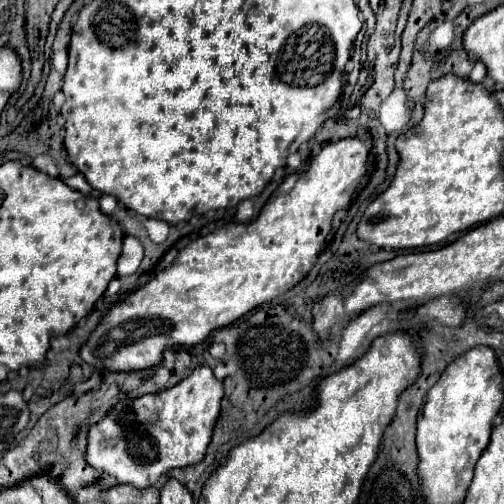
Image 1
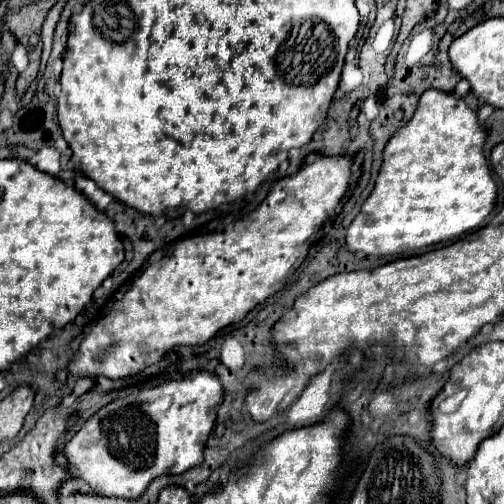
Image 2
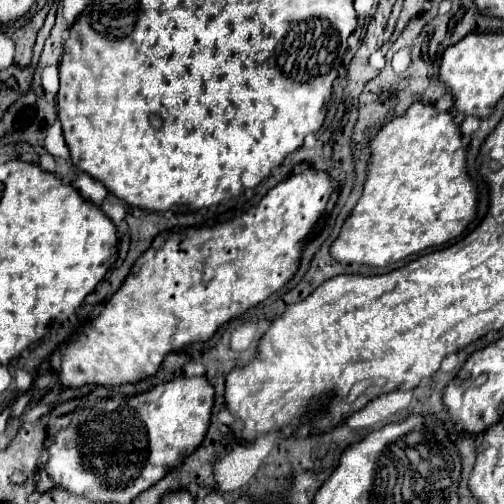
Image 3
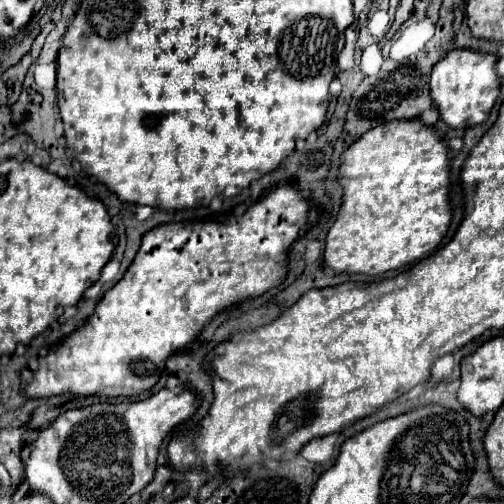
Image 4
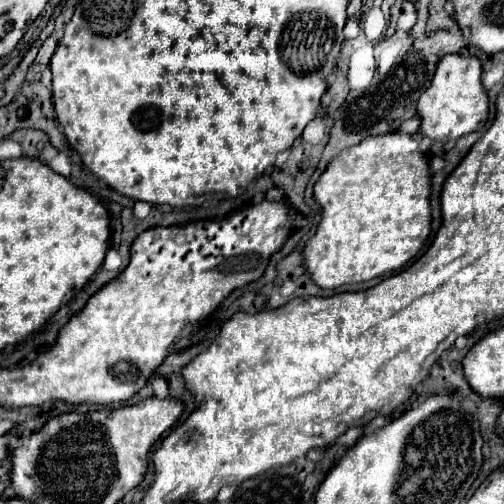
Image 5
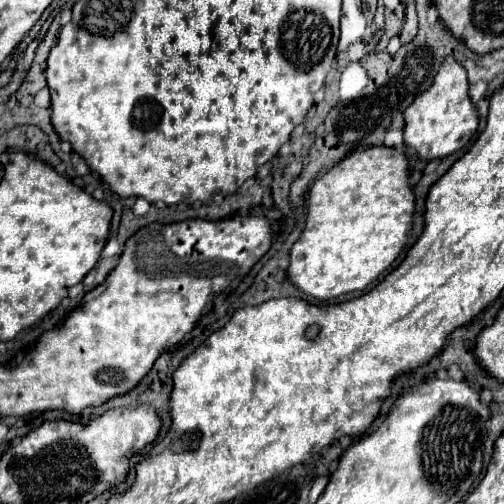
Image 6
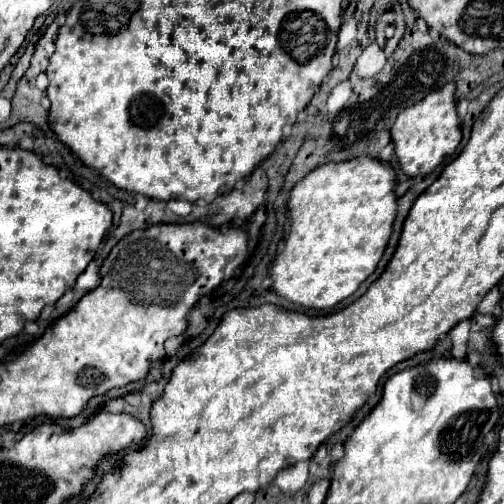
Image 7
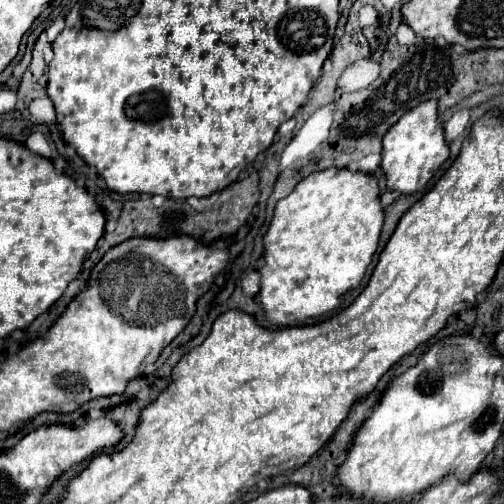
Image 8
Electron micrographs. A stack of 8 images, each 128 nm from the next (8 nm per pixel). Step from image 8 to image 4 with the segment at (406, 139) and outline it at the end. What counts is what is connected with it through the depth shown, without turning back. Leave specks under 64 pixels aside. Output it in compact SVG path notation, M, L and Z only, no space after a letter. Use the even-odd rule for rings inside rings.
M454 48L440 60L430 78L432 100L440 110L440 118L450 128L470 128L488 120L488 114L500 94L500 76L496 72L496 54L476 52L468 48Z

